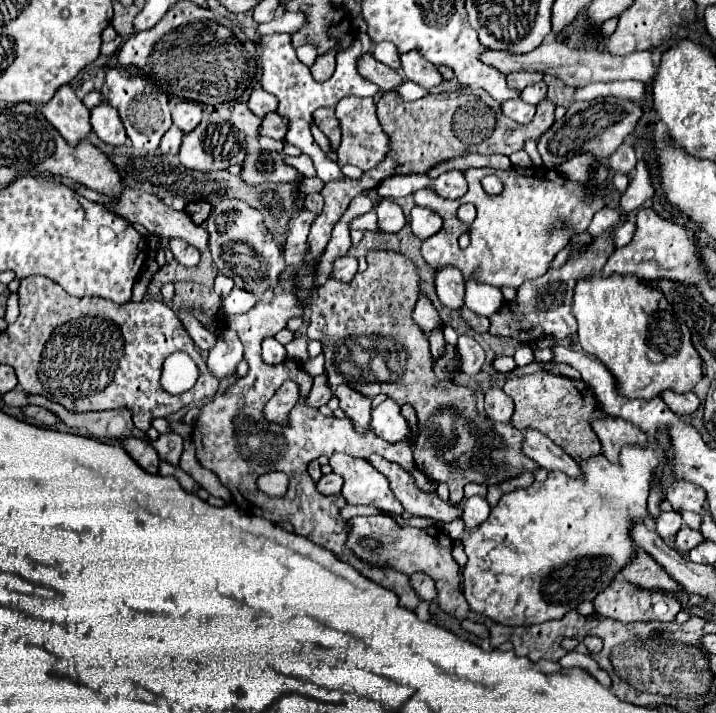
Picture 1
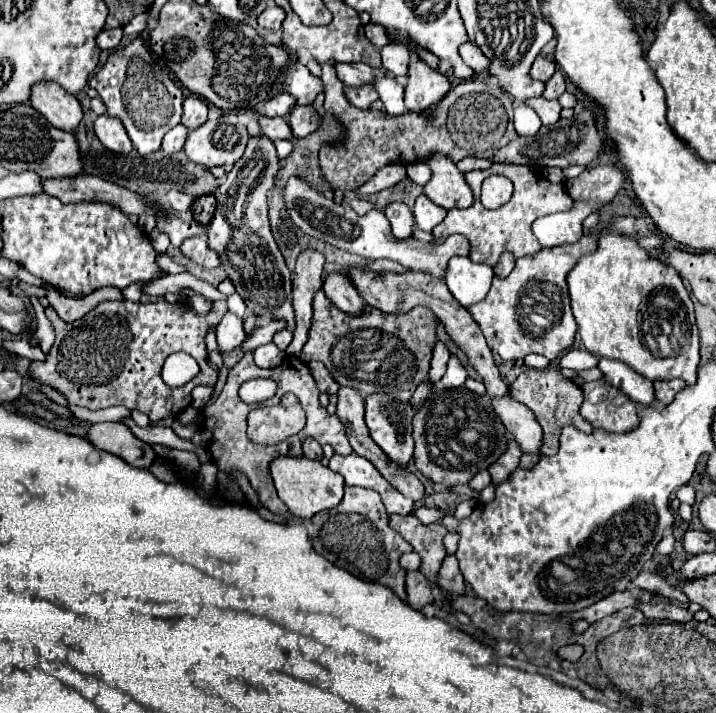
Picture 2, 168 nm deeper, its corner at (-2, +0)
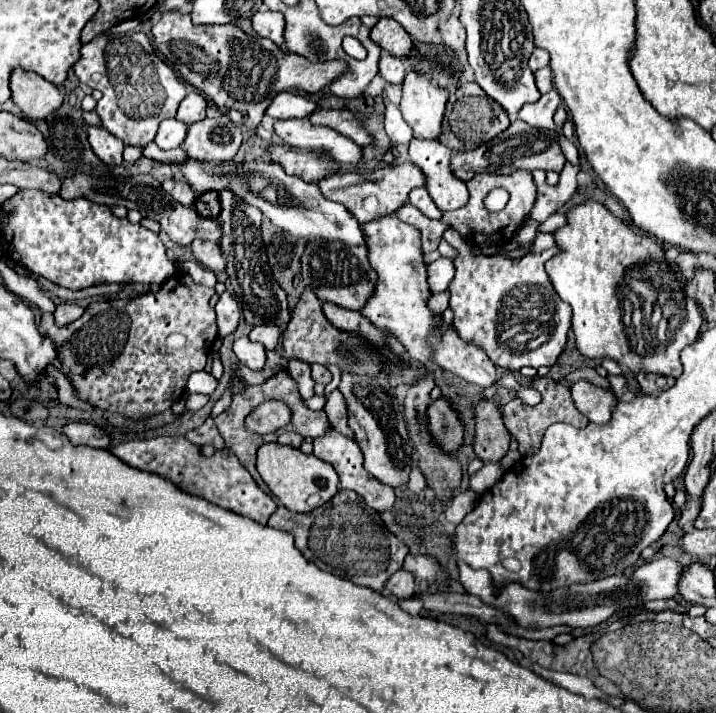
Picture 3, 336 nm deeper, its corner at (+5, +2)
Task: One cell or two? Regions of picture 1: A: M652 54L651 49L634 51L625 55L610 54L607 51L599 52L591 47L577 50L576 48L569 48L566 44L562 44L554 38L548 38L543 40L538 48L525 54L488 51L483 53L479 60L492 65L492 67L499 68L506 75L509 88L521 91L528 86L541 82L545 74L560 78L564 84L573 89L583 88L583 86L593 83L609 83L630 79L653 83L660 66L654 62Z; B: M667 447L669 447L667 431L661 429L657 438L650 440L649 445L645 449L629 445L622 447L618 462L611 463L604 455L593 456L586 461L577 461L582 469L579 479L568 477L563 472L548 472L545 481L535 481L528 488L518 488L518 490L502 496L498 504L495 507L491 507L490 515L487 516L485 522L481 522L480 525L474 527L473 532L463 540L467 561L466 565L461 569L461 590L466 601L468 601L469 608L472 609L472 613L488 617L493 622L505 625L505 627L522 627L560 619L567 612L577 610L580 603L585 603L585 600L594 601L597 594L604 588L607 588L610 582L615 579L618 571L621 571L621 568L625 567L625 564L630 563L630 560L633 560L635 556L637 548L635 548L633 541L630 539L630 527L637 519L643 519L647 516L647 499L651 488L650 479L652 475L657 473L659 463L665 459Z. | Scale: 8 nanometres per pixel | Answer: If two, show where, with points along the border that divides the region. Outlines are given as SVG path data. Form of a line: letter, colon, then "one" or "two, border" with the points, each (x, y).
A: two, border (506, 75), (513, 71), (522, 70), (539, 71), (543, 75)
B: one

